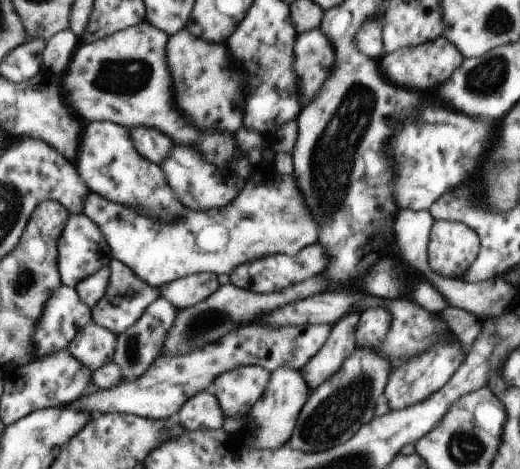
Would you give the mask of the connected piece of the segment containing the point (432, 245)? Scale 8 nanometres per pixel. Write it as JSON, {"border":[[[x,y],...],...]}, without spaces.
{"border":[[[435,220],[429,234],[429,266],[447,278],[463,278],[479,256],[480,238],[461,221]]]}

